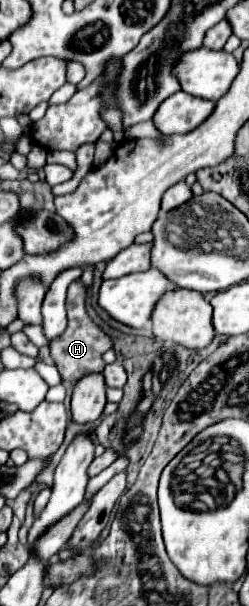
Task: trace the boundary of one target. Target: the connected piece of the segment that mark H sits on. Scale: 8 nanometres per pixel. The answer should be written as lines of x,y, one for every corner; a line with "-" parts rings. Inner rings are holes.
78,281
78,283
72,283
72,287
68,289
68,299
66,299
66,309
68,309
68,327
66,331
52,339
50,343
50,353
52,353
52,359
54,363
58,363
58,371
62,375
64,381
68,383
76,383
80,381
82,377
90,375
90,373
102,373
104,371
104,361
102,361
102,353
108,351
112,347
112,339
108,335
104,335
94,323
92,319
88,317
86,313
86,305
84,305
84,297
86,297
86,289
84,285

